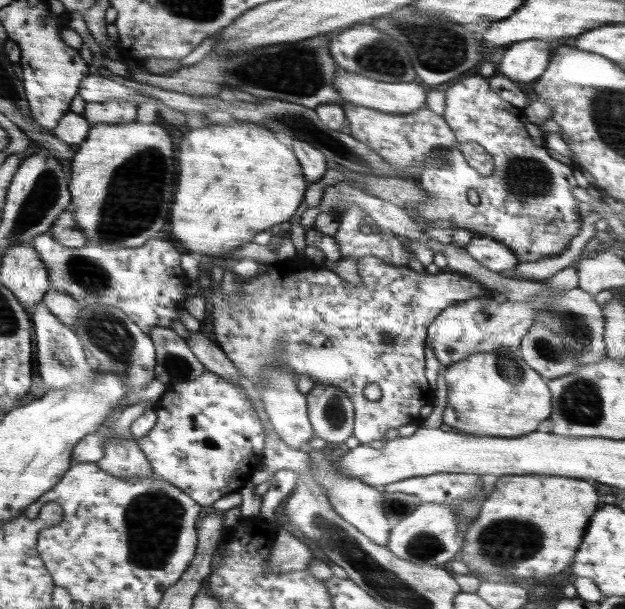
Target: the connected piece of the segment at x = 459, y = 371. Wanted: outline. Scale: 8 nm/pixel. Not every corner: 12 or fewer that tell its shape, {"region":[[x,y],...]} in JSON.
{"region":[[519,351],[445,369],[443,423],[520,437],[554,407]]}

